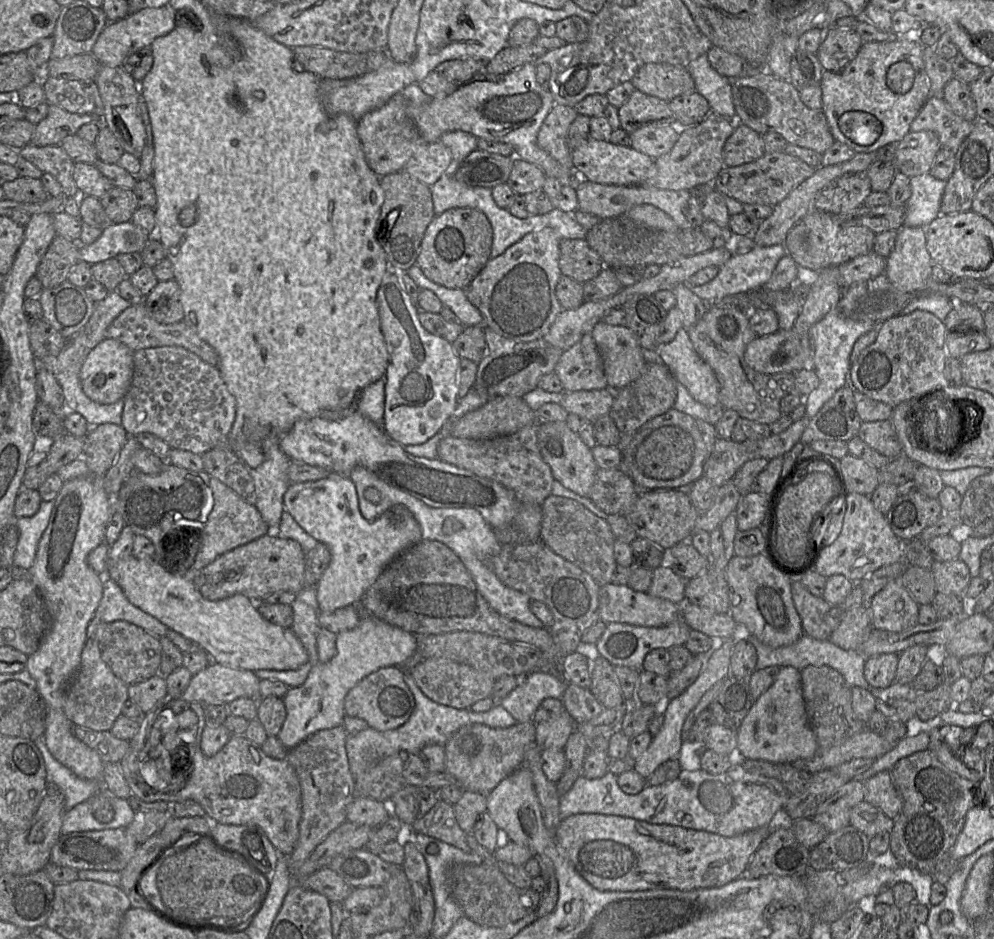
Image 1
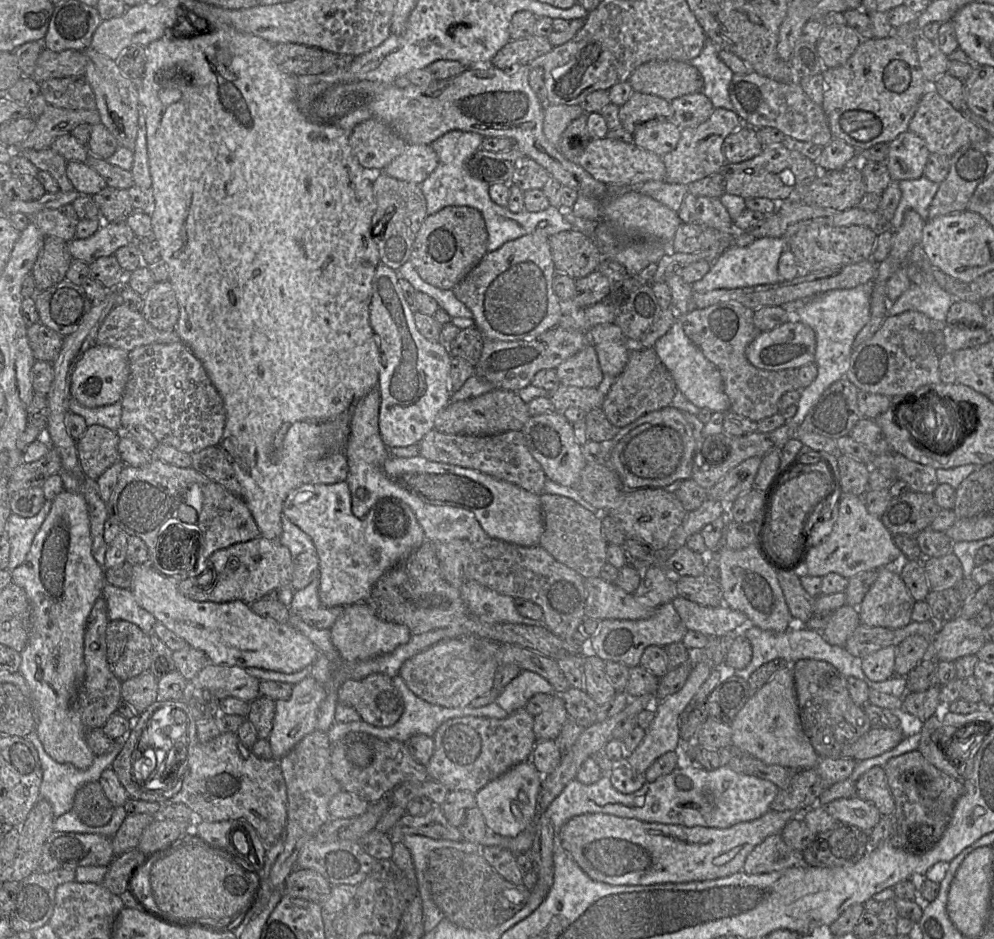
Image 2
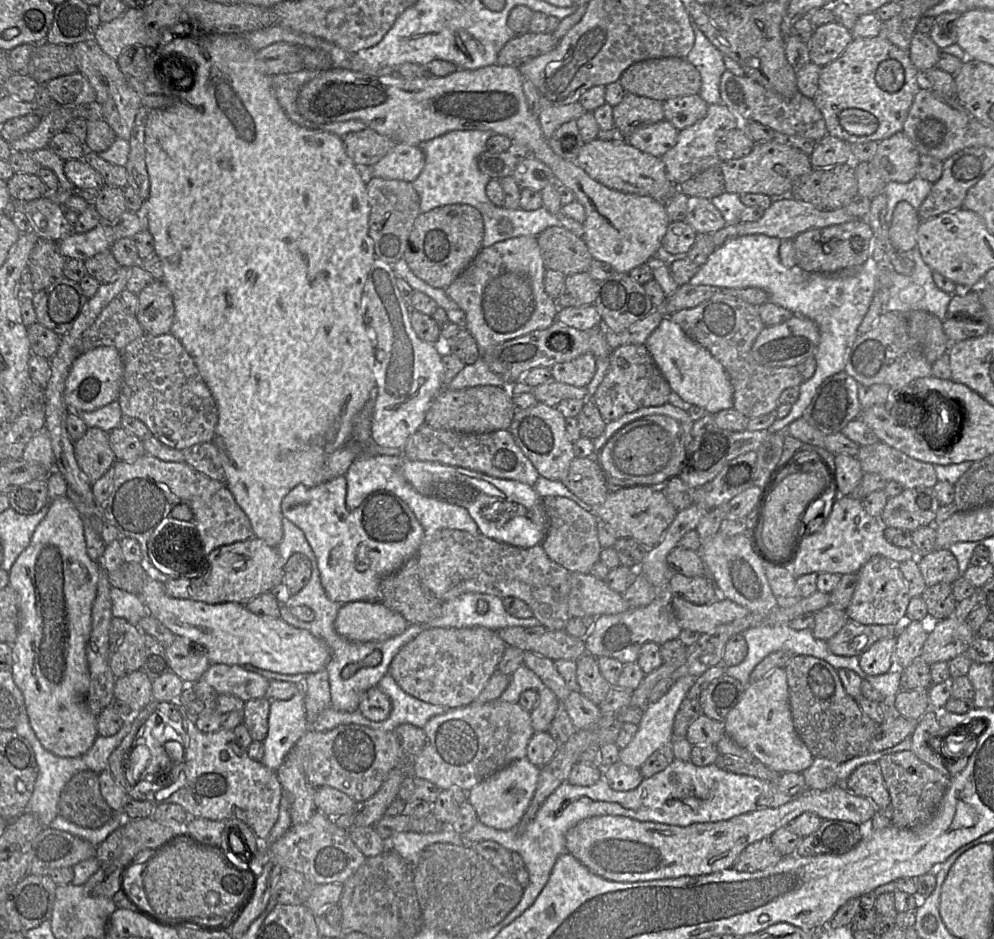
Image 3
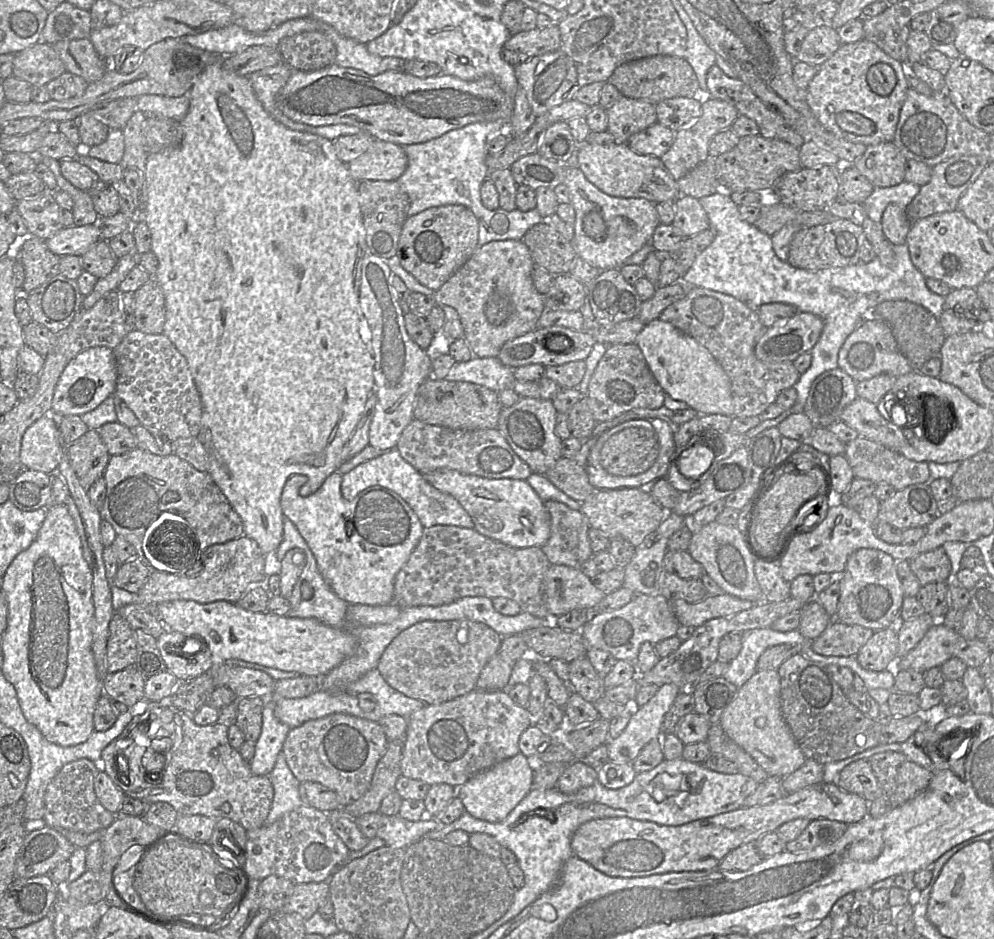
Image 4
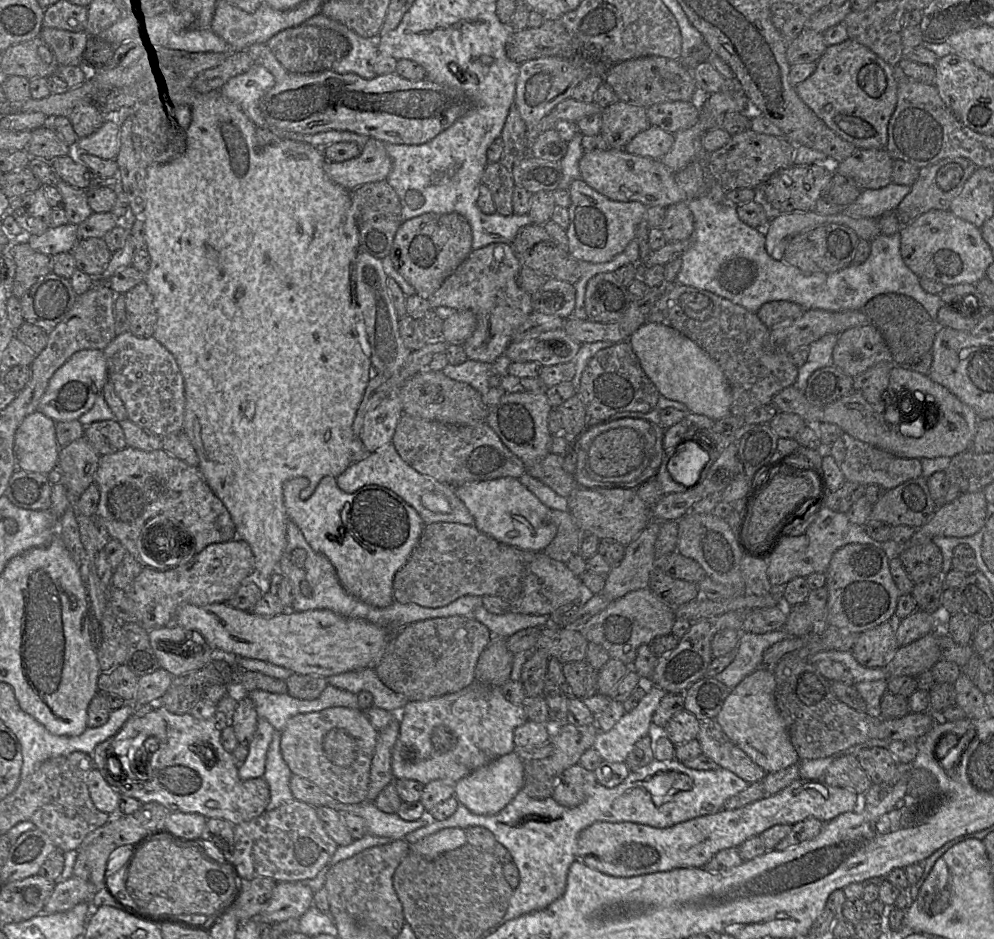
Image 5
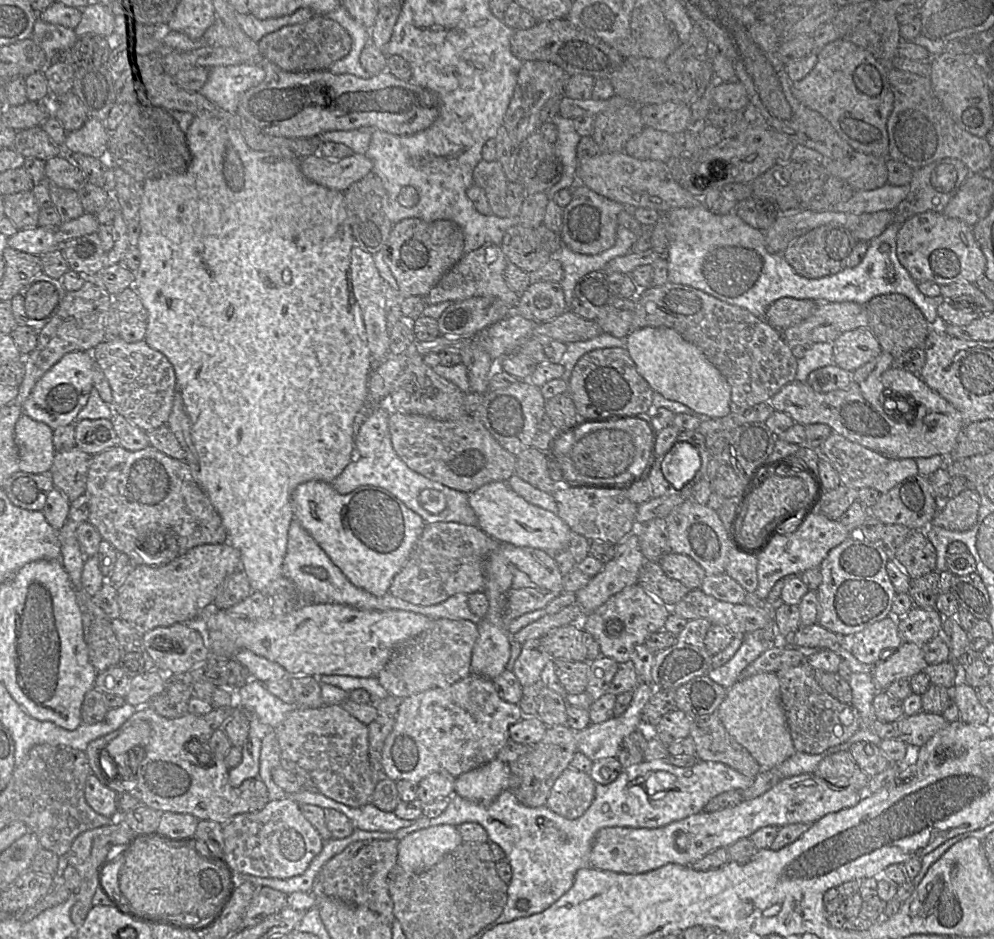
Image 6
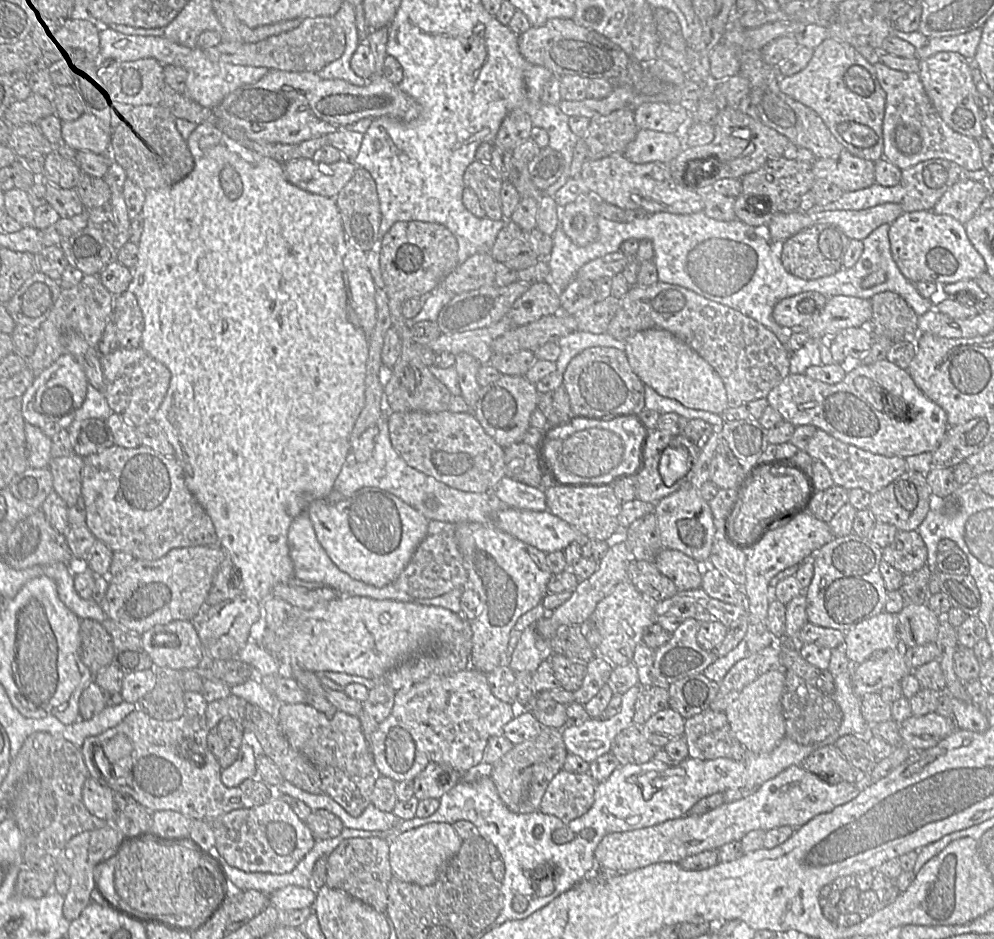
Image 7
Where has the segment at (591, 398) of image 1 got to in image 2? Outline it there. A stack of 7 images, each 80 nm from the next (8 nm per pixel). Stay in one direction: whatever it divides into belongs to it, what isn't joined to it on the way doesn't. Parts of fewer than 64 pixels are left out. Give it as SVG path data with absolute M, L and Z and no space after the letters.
M561 384L548 393L548 399L555 407L555 411L560 414L570 407L579 408L584 412L601 408L606 396L597 388L580 388Z

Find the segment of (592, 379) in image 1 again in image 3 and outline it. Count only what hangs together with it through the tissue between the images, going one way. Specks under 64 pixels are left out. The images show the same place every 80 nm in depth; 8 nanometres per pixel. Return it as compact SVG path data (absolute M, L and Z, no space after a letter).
M588 352L569 362L555 364L549 368L554 380L575 387L586 387L594 377L596 358Z

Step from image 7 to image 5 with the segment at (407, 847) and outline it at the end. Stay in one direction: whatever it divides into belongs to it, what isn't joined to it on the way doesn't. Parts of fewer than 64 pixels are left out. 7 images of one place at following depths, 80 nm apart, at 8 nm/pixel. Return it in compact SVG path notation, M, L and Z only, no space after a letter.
M446 828L410 845L410 852L425 858L435 858L447 851L455 850L467 843L461 828Z

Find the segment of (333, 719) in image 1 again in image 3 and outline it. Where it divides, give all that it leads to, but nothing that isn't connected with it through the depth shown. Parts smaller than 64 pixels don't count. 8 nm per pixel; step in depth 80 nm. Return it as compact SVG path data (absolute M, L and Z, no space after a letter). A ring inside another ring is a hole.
M352 601L341 605L334 628L338 634L350 641L382 641L402 634L408 627L406 619L379 601ZM303 690L290 700L271 700L261 763L276 771L296 742L310 729Z

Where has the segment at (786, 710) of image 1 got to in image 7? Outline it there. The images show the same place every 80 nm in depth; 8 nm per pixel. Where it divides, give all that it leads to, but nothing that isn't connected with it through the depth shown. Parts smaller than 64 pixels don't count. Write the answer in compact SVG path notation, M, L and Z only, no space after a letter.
M784 670L768 671L733 695L727 705L724 712L731 730L746 750L756 754L769 753L786 736L781 703L784 685Z

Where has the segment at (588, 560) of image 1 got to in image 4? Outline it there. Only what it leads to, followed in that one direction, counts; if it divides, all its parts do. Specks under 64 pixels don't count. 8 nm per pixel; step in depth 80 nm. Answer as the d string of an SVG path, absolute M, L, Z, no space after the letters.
M557 501L544 502L551 517L551 533L542 550L551 564L579 568L594 556L589 541L590 524L580 510Z

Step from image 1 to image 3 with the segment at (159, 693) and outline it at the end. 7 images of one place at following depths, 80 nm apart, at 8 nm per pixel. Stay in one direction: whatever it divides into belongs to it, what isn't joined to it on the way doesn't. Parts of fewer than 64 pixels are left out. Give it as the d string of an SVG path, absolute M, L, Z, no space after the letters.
M141 670L116 678L114 697L127 703L134 713L139 712L154 700L152 680Z

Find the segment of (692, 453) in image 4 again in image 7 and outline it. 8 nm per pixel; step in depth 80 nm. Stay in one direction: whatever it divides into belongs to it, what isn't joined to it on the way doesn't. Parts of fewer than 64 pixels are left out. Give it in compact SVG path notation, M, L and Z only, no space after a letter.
M668 446L660 458L659 473L666 486L674 486L686 477L692 464L692 457L686 447Z

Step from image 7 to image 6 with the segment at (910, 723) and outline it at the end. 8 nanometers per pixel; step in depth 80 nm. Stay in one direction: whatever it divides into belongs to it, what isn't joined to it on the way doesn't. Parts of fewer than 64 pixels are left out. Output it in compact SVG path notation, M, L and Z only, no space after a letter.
M920 711L912 716L904 715L895 724L897 739L905 742L911 750L916 750L949 723L941 714Z

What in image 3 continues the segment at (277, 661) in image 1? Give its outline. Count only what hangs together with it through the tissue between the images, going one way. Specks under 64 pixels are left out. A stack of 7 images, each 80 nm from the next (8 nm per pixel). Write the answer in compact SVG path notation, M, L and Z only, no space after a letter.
M149 577L140 596L149 615L176 636L187 638L205 650L211 664L251 664L268 671L296 675L321 671L330 660L328 646L309 631L296 628L281 617L257 616L243 604L229 602L212 605L173 598L165 593L164 582Z

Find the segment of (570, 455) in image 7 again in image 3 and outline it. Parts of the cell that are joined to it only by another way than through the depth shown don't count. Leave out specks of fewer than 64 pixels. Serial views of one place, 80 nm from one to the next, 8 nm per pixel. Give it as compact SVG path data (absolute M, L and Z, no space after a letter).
M650 415L636 419L616 431L602 447L596 460L610 489L661 484L680 474L691 442L691 432L684 431L673 418Z

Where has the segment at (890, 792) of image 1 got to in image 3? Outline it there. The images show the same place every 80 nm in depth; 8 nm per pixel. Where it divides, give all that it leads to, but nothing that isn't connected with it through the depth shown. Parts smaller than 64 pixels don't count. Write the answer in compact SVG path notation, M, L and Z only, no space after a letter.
M866 763L859 766L852 772L844 783L838 784L843 784L849 792L868 799L876 806L876 809L885 809L890 807L890 796L877 763Z

